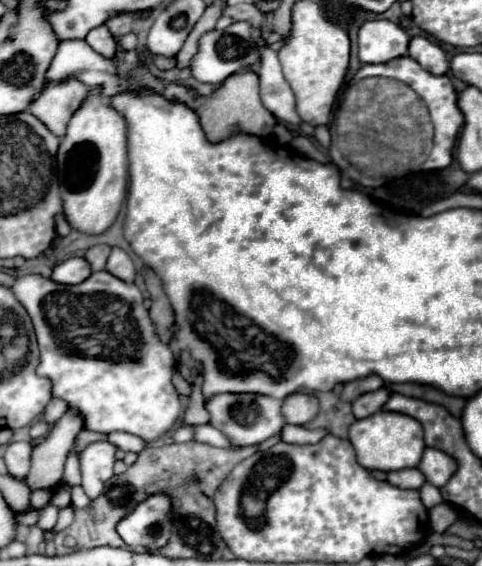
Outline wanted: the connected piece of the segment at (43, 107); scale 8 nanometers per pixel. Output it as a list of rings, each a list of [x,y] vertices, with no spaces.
[[[63,79],[51,83],[43,95],[31,105],[31,113],[41,119],[57,137],[65,135],[65,127],[71,115],[79,109],[89,87],[77,79]]]

